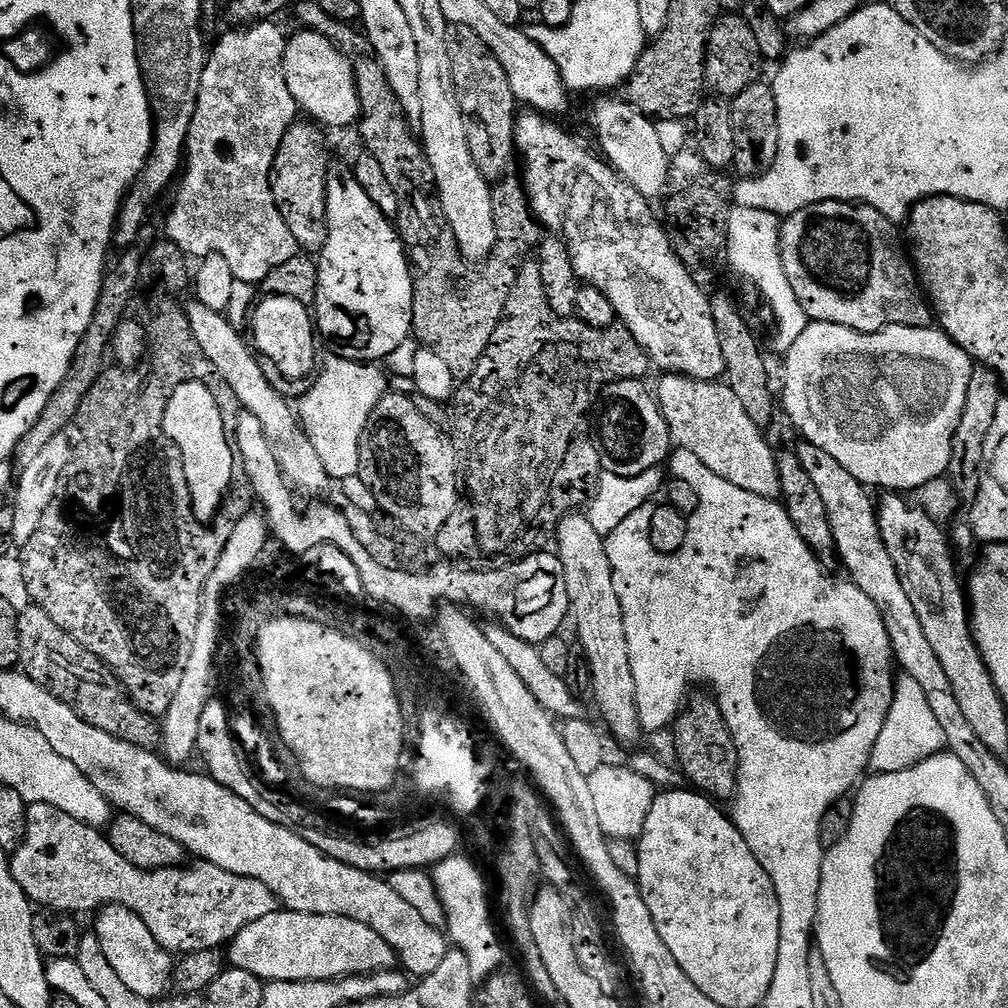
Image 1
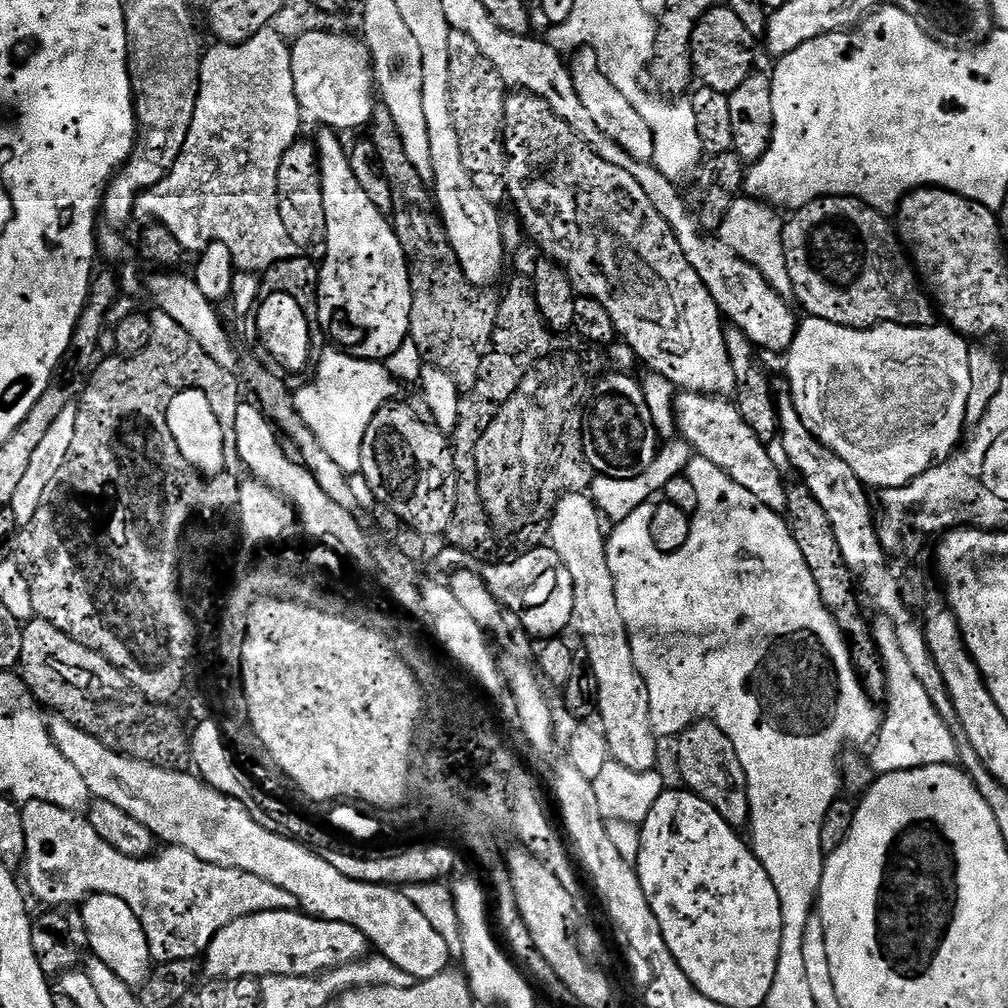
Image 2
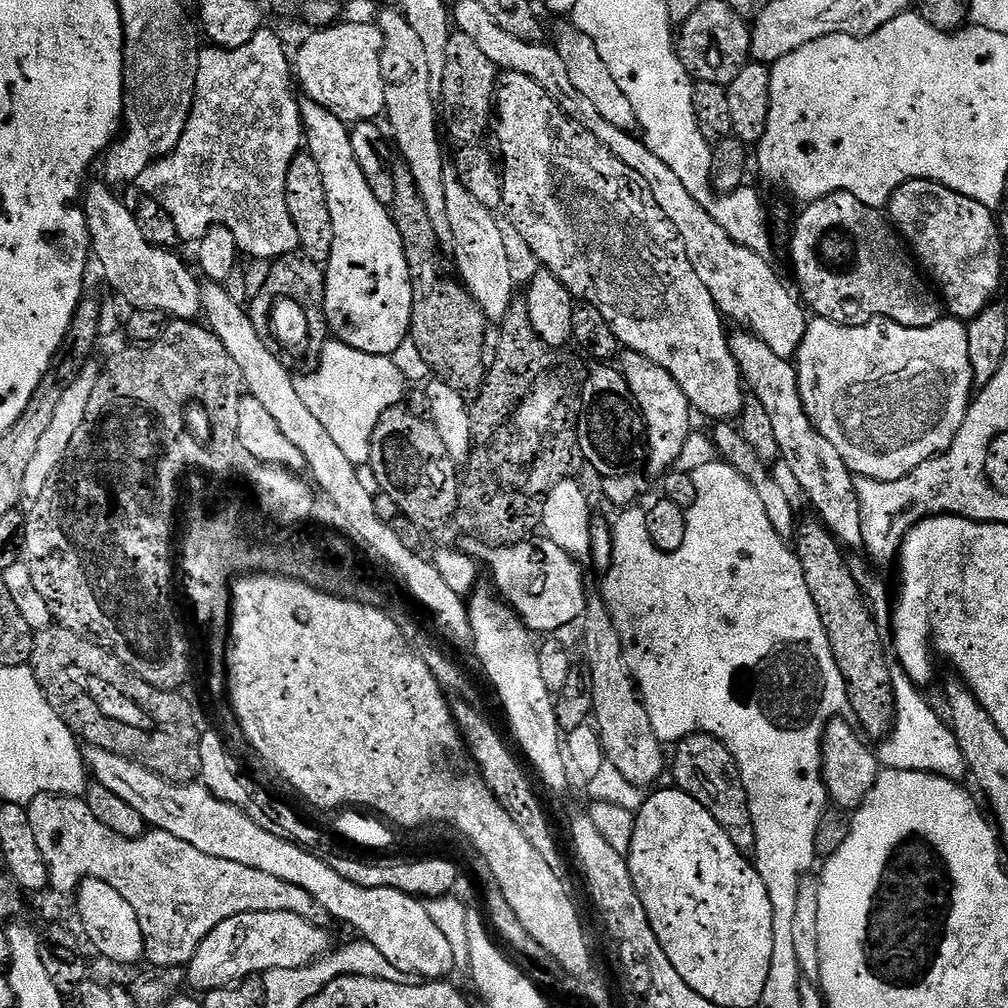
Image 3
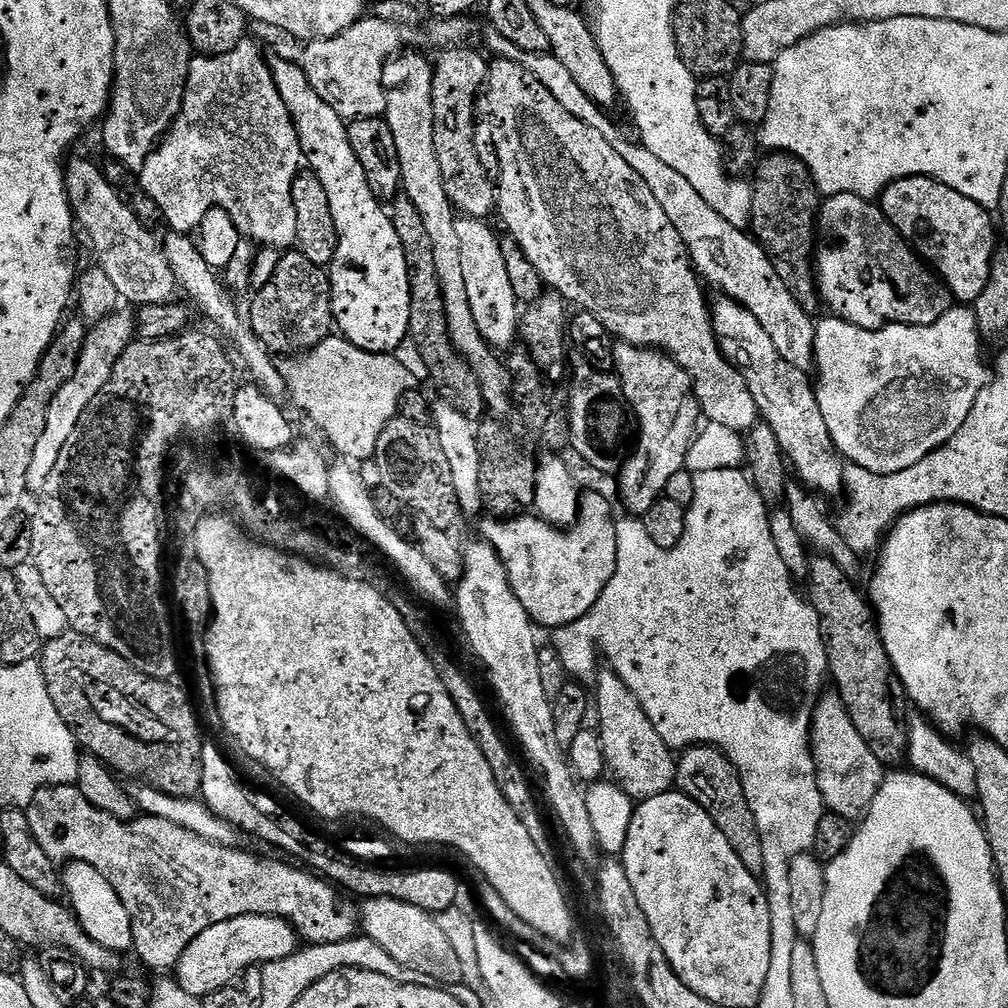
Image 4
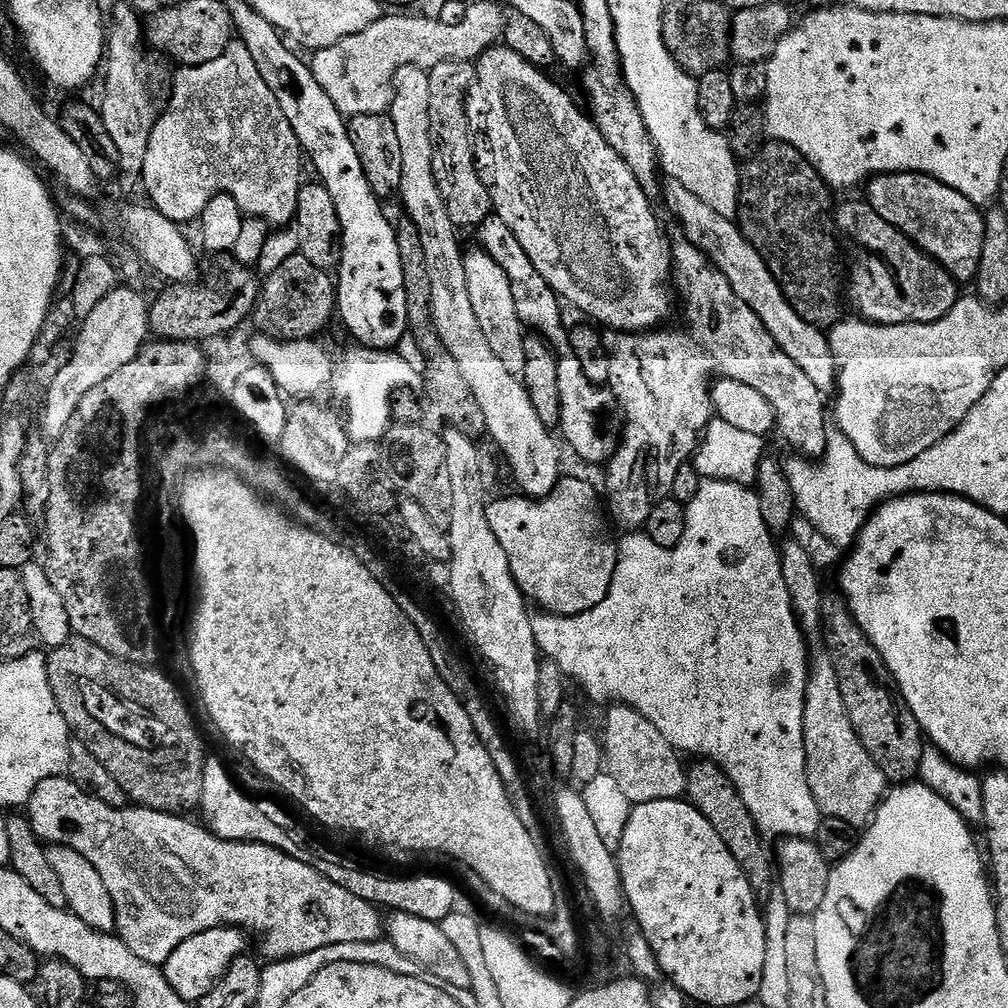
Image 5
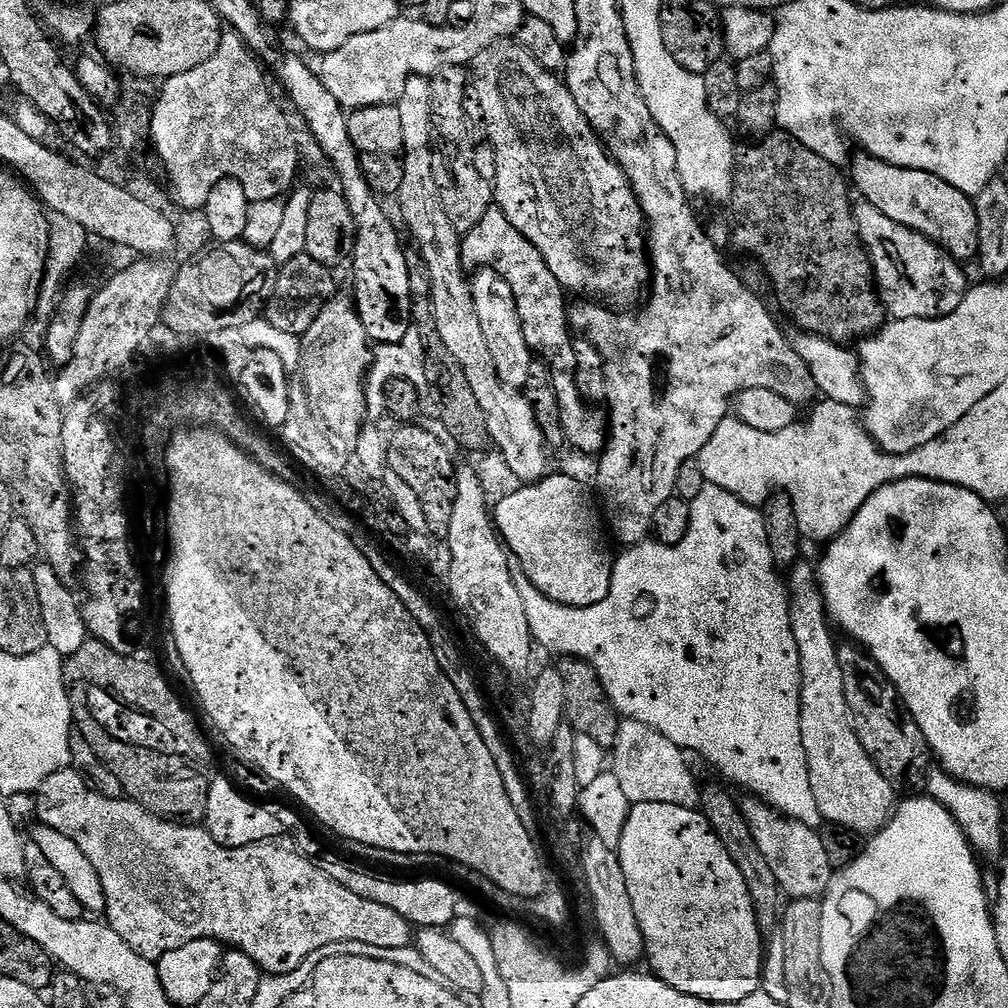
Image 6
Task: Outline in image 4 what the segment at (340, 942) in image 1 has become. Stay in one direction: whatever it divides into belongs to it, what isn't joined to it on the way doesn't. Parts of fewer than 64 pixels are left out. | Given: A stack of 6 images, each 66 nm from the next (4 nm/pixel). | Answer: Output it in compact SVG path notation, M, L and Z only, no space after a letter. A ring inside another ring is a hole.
M246 914L230 918L202 930L202 934L198 934L198 938L182 950L174 969L174 979L180 983L182 990L186 990L186 994L203 998L239 981L248 968L263 966L278 958L290 958L301 944L296 929L277 916Z

